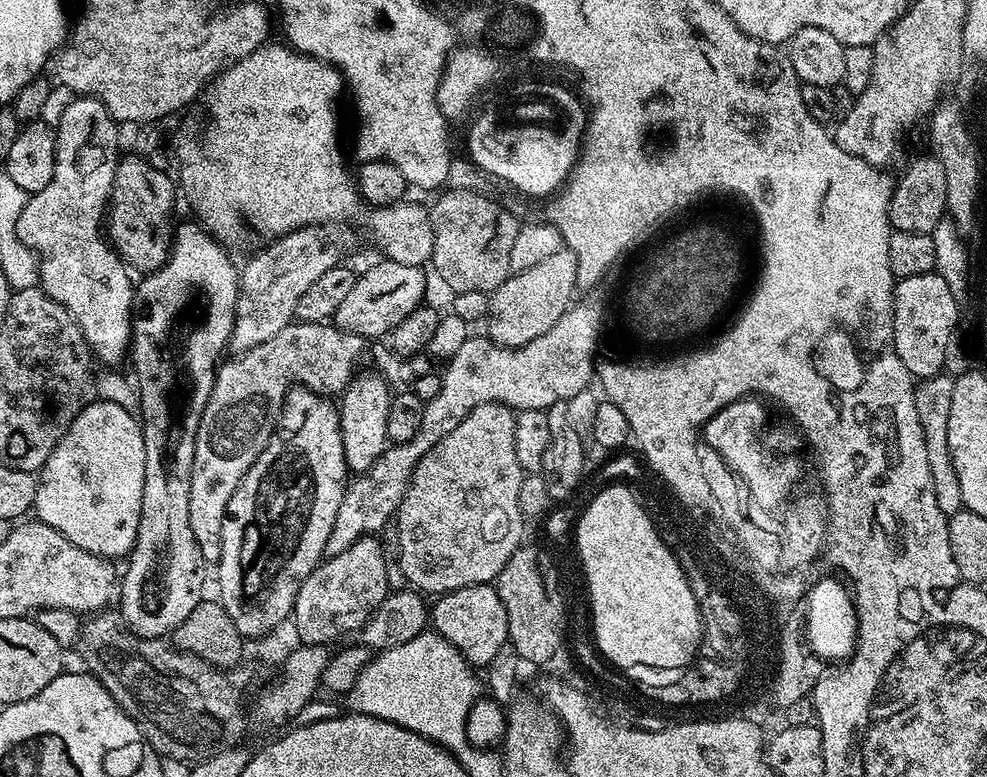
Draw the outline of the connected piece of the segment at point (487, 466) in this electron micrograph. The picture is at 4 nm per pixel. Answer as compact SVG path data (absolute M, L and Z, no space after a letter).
M505 404L478 406L469 416L462 418L462 422L458 422L456 429L452 433L446 434L446 438L442 438L442 442L438 442L438 446L434 446L434 450L430 450L430 454L426 454L426 458L422 458L418 462L412 475L412 481L409 482L406 494L400 503L400 509L396 511L394 517L394 529L396 528L396 536L400 539L400 572L412 583L409 585L413 589L424 594L429 594L428 592L443 594L475 584L492 584L502 570L502 566L506 566L506 562L510 562L514 550L521 547L522 541L525 539L523 536L526 518L518 506L518 490L522 490L522 482L526 474L522 470L522 466L518 464L518 454L514 451L515 421L516 412L506 407Z

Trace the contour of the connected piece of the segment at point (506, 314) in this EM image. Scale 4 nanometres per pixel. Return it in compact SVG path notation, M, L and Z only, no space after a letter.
M562 247L558 254L550 254L530 270L512 272L508 279L488 297L486 335L502 348L521 348L534 338L542 338L562 314L566 314L574 303L572 295L578 292L578 258L568 247Z

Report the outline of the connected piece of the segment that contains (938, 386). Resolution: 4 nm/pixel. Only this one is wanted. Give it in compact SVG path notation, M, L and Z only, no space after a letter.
M941 374L928 380L920 380L915 385L914 410L918 410L918 422L922 422L922 438L926 442L926 459L930 462L930 478L934 480L934 498L938 498L938 510L944 516L958 514L964 508L962 502L962 485L958 482L958 470L954 470L954 462L950 454L950 401L954 398L954 379L951 375Z

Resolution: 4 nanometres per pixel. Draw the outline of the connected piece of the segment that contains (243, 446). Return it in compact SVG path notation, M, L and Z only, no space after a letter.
M291 322L274 338L248 352L233 355L229 364L219 365L214 390L198 426L194 470L190 478L190 530L194 530L194 542L198 542L203 560L216 562L220 559L224 512L234 490L275 432L288 389L303 386L329 398L343 393L361 367L364 344L365 337L341 331L332 322Z

